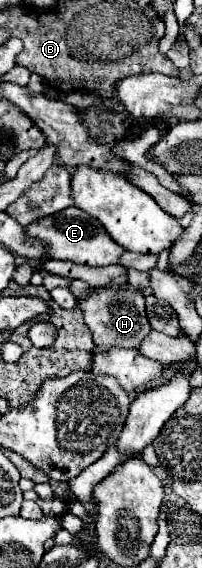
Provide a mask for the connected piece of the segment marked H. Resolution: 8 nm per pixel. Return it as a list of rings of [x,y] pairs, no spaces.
[[[109,283],[105,287],[93,289],[87,297],[79,299],[77,305],[83,311],[87,327],[93,333],[95,345],[99,345],[101,349],[109,349],[109,347],[135,349],[143,341],[143,337],[151,331],[151,325],[145,315],[145,297],[129,283],[125,285]]]

